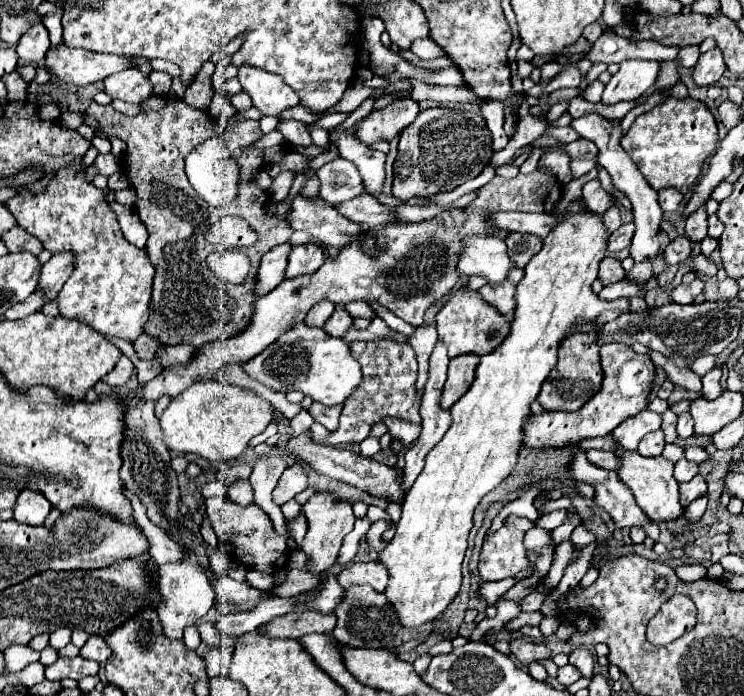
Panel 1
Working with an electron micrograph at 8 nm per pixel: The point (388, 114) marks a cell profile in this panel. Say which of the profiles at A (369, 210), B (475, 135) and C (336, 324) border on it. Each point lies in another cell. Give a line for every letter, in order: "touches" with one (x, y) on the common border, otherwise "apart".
A: apart
B: touches (410, 124)
C: apart

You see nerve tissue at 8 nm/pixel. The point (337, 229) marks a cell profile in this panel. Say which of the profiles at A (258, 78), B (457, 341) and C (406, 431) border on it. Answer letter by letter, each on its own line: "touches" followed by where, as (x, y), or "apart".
A: apart
B: apart
C: apart

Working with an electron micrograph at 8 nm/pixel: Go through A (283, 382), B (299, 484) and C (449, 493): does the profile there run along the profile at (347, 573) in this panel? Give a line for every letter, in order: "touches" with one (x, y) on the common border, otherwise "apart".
A: apart
B: apart
C: touches (387, 572)

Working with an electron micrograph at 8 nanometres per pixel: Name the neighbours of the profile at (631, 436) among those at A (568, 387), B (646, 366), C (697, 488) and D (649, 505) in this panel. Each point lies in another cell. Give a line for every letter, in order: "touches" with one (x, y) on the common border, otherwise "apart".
A: apart
B: touches (628, 418)
C: apart
D: touches (627, 449)

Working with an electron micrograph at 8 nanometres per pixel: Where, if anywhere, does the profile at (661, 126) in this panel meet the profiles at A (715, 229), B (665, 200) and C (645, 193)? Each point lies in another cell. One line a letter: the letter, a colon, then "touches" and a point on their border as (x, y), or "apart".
A: apart
B: touches (672, 187)
C: touches (637, 166)

